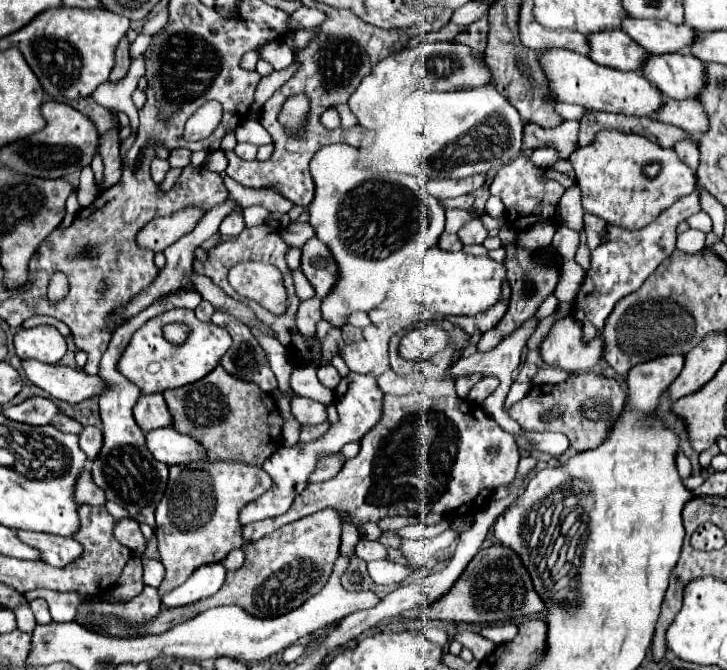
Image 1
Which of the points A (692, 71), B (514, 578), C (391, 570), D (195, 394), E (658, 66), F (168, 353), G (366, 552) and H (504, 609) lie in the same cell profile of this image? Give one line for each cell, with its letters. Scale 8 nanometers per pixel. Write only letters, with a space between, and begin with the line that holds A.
A E
B H
C
D
F
G

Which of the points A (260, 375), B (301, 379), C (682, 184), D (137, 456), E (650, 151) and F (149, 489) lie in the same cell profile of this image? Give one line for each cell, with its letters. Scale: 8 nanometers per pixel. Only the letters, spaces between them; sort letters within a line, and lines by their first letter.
A
B
C E
D F

